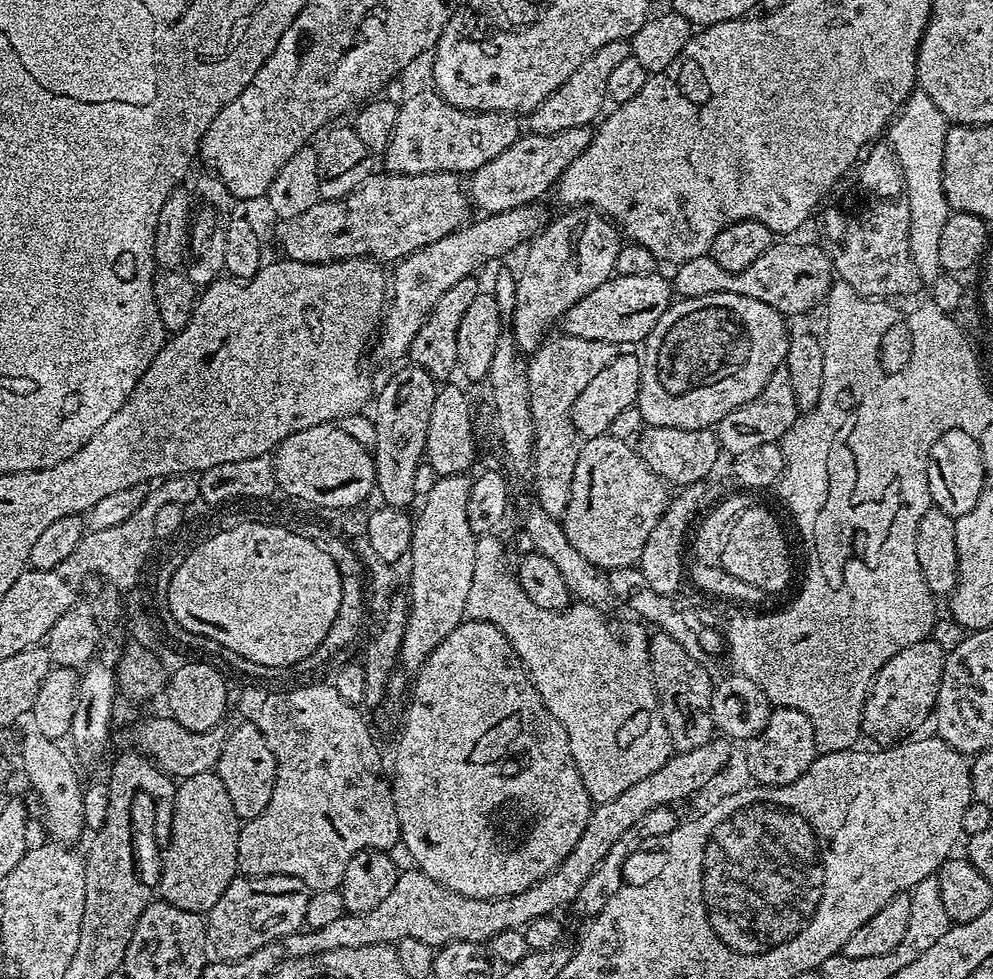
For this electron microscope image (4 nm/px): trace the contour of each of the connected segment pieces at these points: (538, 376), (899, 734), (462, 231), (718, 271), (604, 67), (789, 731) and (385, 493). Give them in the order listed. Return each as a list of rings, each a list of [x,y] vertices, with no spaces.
[[[567,334],[553,335],[544,341],[535,352],[531,353],[528,365],[528,385],[530,386],[530,414],[534,418],[534,434],[536,445],[532,451],[534,473],[536,472],[535,499],[546,510],[546,514],[557,518],[563,517],[566,506],[570,502],[572,483],[574,482],[574,466],[578,466],[578,454],[582,437],[572,424],[572,407],[578,402],[578,394],[586,390],[591,380],[610,366],[610,362],[618,355],[617,345],[610,342],[598,342],[590,338],[578,338]]]
[[[931,638],[922,642],[914,642],[906,650],[898,650],[882,670],[878,670],[872,688],[864,703],[864,719],[862,732],[865,737],[877,740],[877,745],[891,746],[903,742],[913,735],[915,728],[929,723],[933,715],[938,686],[942,678],[944,653]]]
[[[535,203],[493,216],[481,215],[481,220],[473,219],[446,238],[438,238],[438,242],[419,248],[417,252],[412,252],[399,261],[395,265],[396,273],[393,276],[391,273],[390,276],[390,295],[386,300],[374,352],[376,348],[377,354],[384,360],[403,361],[408,355],[408,347],[422,330],[426,318],[432,313],[442,294],[446,294],[446,290],[454,286],[454,282],[464,276],[473,275],[477,271],[475,268],[482,267],[487,260],[496,260],[499,256],[514,251],[520,243],[523,245],[531,241],[543,229],[550,216],[540,207],[539,203]]]
[[[774,242],[766,250],[766,254],[758,254],[746,270],[731,272],[722,270],[718,262],[714,262],[711,254],[690,258],[675,269],[674,292],[677,297],[689,300],[702,298],[706,294],[722,294],[733,292],[746,298],[758,298],[758,302],[766,302],[766,306],[774,306],[785,318],[800,316],[811,308],[816,308],[828,299],[828,291],[834,283],[834,269],[827,251],[819,243],[816,244],[780,244]]]
[[[627,40],[606,42],[606,46],[602,46],[602,50],[594,50],[594,54],[590,54],[590,58],[586,58],[586,62],[582,62],[582,66],[578,66],[578,70],[574,70],[574,74],[570,74],[570,78],[566,78],[566,82],[562,82],[562,86],[558,86],[558,90],[554,90],[554,94],[550,94],[550,98],[543,100],[533,112],[527,113],[527,131],[549,136],[558,134],[562,130],[591,125],[593,123],[591,120],[595,121],[605,111],[604,104],[606,105],[608,100],[606,82],[610,82],[610,73],[625,58],[631,56],[632,45]]]
[[[773,707],[766,730],[747,741],[748,772],[757,785],[765,788],[786,786],[790,782],[798,782],[806,770],[816,761],[817,751],[814,742],[814,726],[810,726],[810,718],[802,714],[802,710]]]
[[[407,366],[408,368],[400,368],[396,373],[393,374],[392,377],[389,378],[388,381],[384,384],[384,389],[379,389],[378,395],[374,400],[374,408],[376,404],[376,448],[374,447],[374,459],[376,461],[376,487],[375,491],[380,492],[380,496],[385,505],[390,508],[403,508],[405,510],[411,509],[411,504],[417,503],[418,497],[416,495],[416,491],[414,490],[414,476],[416,471],[418,470],[418,466],[420,464],[425,463],[426,457],[424,455],[424,451],[426,450],[426,434],[430,430],[430,412],[434,410],[434,400],[436,398],[436,390],[438,387],[438,381],[432,377],[426,370],[422,370],[421,368],[415,366]]]

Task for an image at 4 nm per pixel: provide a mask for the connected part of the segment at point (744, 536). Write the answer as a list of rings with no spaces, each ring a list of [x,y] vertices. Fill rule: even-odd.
[[[749,506],[746,514],[734,522],[730,542],[726,542],[726,550],[722,550],[719,563],[730,570],[730,574],[758,586],[765,594],[782,591],[792,580],[792,552],[775,514],[768,508]]]

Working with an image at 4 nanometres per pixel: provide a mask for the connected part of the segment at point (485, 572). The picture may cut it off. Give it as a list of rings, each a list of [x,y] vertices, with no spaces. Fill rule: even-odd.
[[[496,534],[481,536],[474,546],[474,578],[470,582],[470,595],[466,598],[467,619],[485,620],[494,626],[498,626],[498,630],[502,630],[502,634],[506,634],[510,646],[514,646],[518,658],[523,662],[524,668],[528,672],[528,677],[532,680],[532,685],[538,690],[546,710],[550,710],[550,714],[554,714],[554,718],[558,718],[558,722],[562,722],[562,726],[570,738],[570,754],[574,754],[574,762],[582,774],[582,782],[586,786],[588,796],[592,799],[593,805],[610,802],[610,798],[618,798],[618,794],[622,794],[622,790],[630,790],[630,786],[634,786],[634,782],[642,782],[642,778],[654,774],[654,770],[658,770],[658,766],[662,766],[674,754],[672,740],[668,737],[668,731],[662,722],[656,688],[652,685],[652,671],[648,665],[648,645],[641,641],[639,644],[636,640],[628,640],[623,644],[612,633],[612,628],[608,625],[607,618],[604,617],[605,613],[589,604],[576,602],[565,608],[563,612],[542,610],[542,606],[534,606],[534,602],[530,602],[530,598],[526,598],[519,579],[513,573],[512,576],[508,573],[508,564],[504,561],[503,554],[500,553],[500,540],[498,537],[499,535]]]

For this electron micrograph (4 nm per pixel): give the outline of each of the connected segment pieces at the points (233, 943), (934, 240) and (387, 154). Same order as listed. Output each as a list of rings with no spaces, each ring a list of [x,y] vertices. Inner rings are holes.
[[[250,876],[226,886],[226,894],[206,913],[208,942],[220,960],[241,960],[275,940],[305,927],[306,906],[312,892],[293,876]]]
[[[914,90],[886,129],[886,140],[892,143],[896,151],[894,160],[900,164],[904,175],[904,191],[910,202],[908,249],[918,262],[938,261],[938,241],[942,239],[942,230],[950,215],[946,194],[942,190],[942,158],[949,127],[950,121],[938,106],[934,106],[930,94]]]
[[[431,87],[408,96],[398,107],[398,118],[388,148],[382,153],[383,167],[402,176],[427,172],[471,174],[478,166],[486,166],[490,158],[498,158],[502,150],[510,150],[522,134],[522,124],[506,112],[467,112],[450,106]]]

